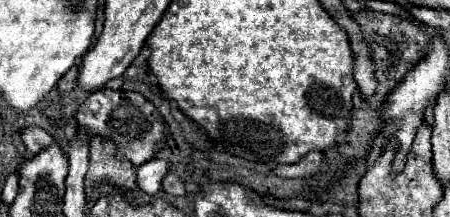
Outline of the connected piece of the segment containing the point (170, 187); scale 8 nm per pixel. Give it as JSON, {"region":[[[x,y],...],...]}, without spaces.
{"region":[[[167,174],[163,178],[163,192],[173,194],[173,196],[183,196],[185,194],[185,186],[183,186],[183,182],[175,174]]]}

